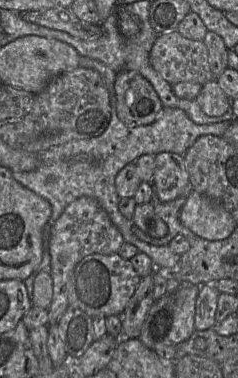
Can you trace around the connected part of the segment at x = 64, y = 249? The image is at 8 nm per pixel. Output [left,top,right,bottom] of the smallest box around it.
[46,197,123,325]

